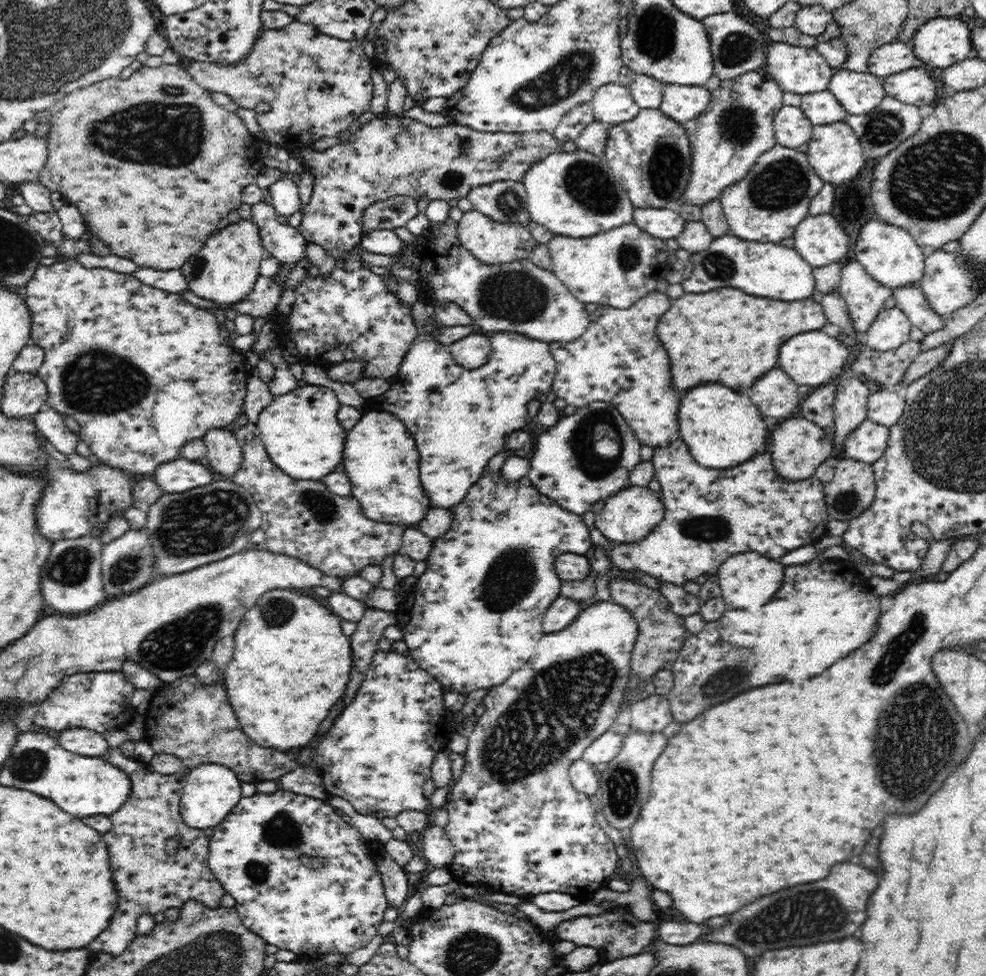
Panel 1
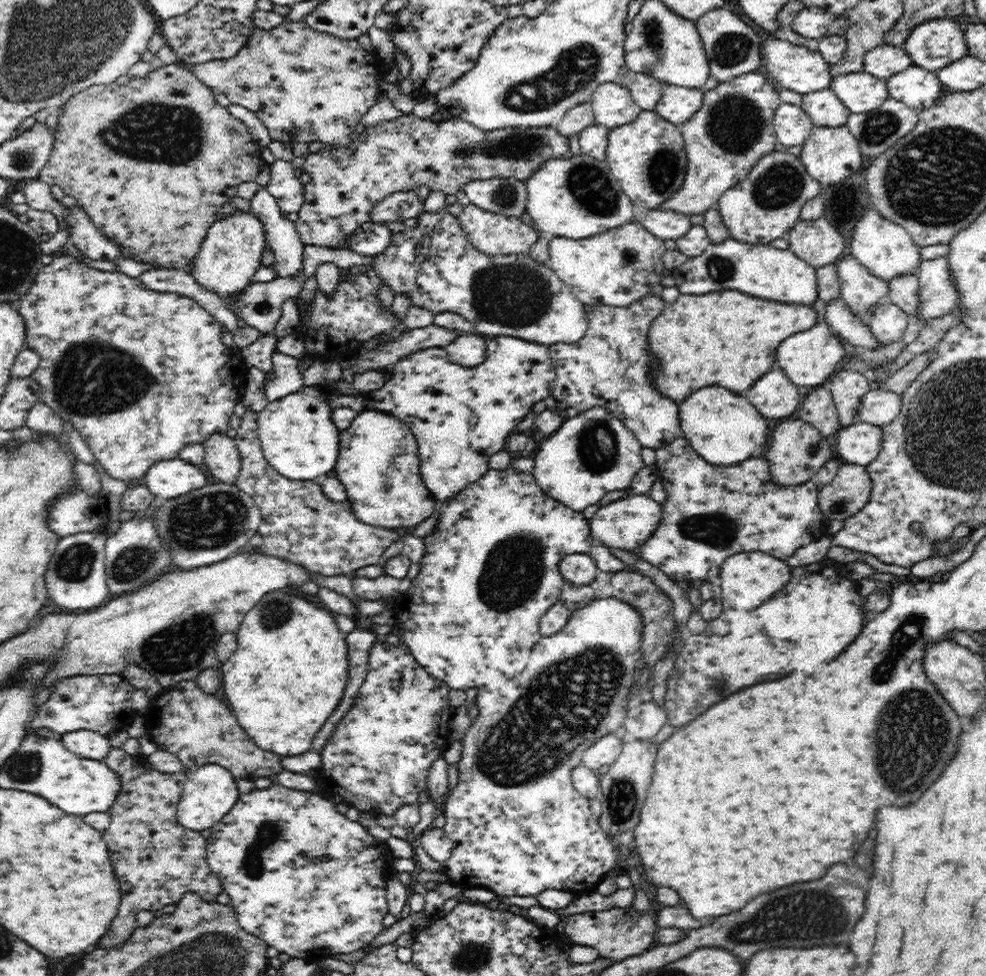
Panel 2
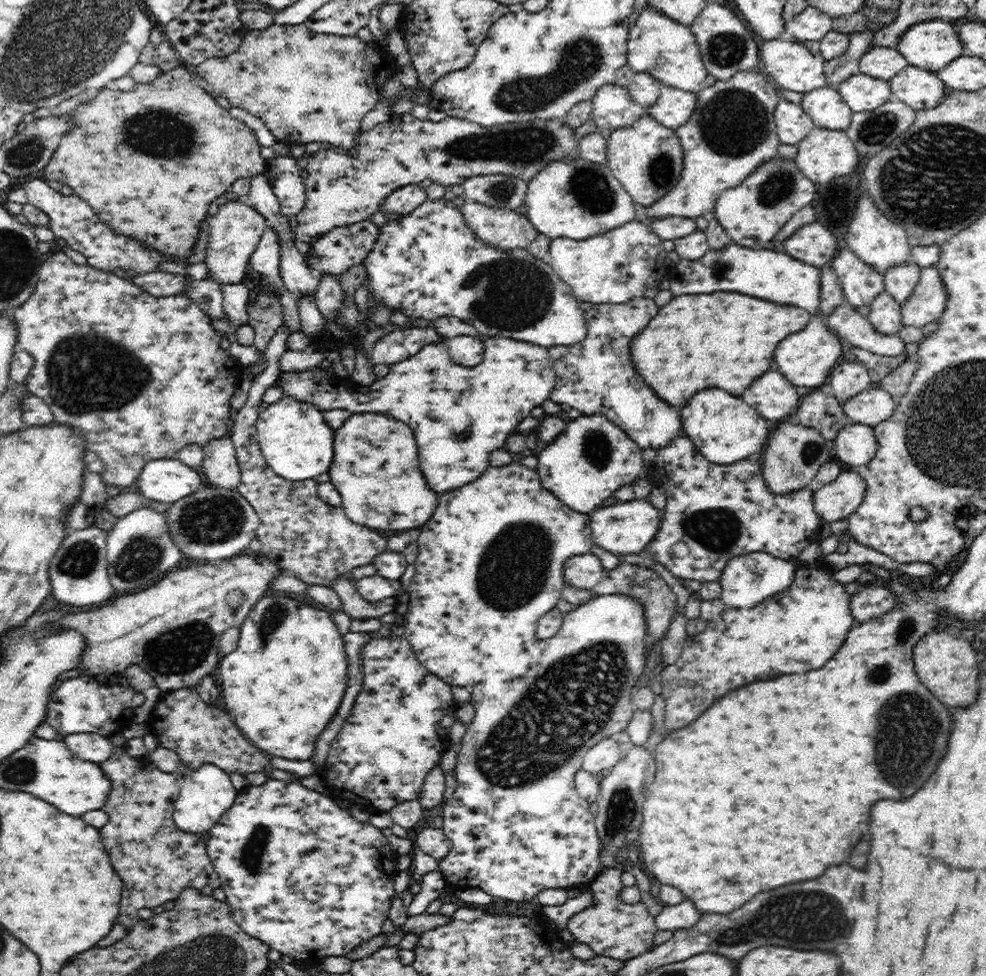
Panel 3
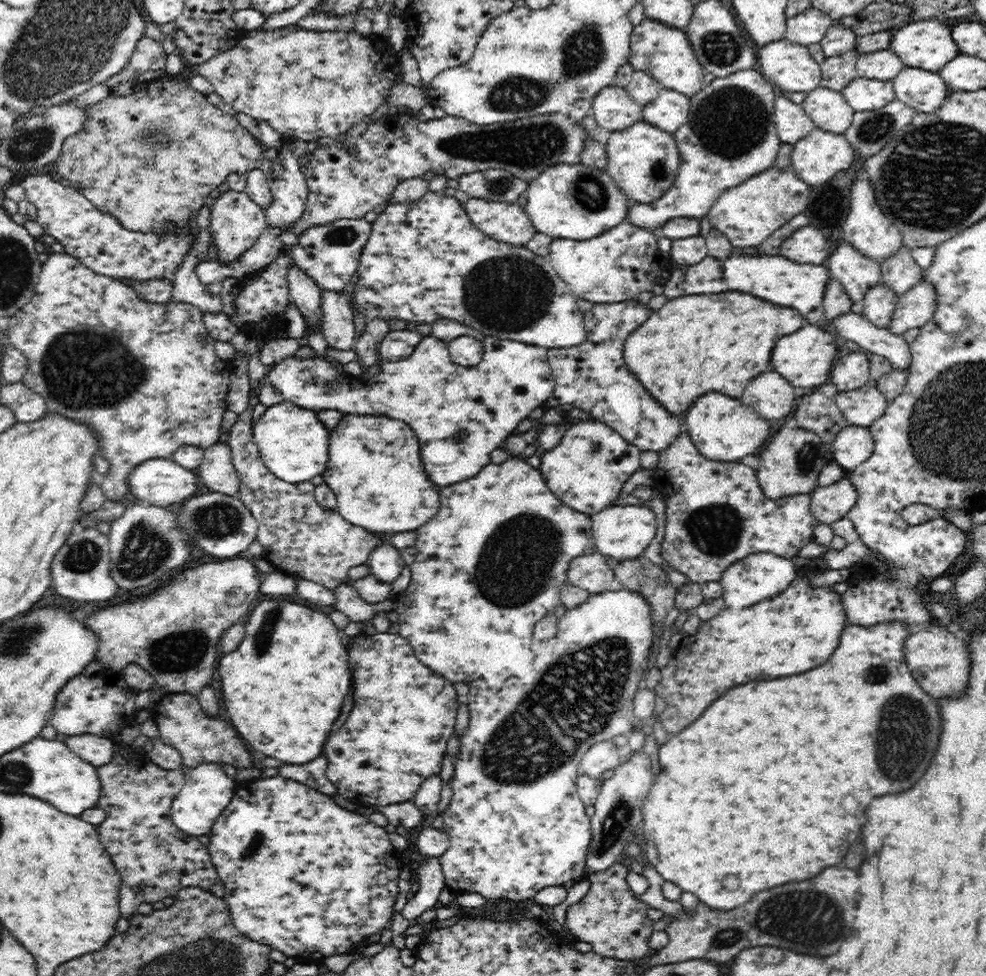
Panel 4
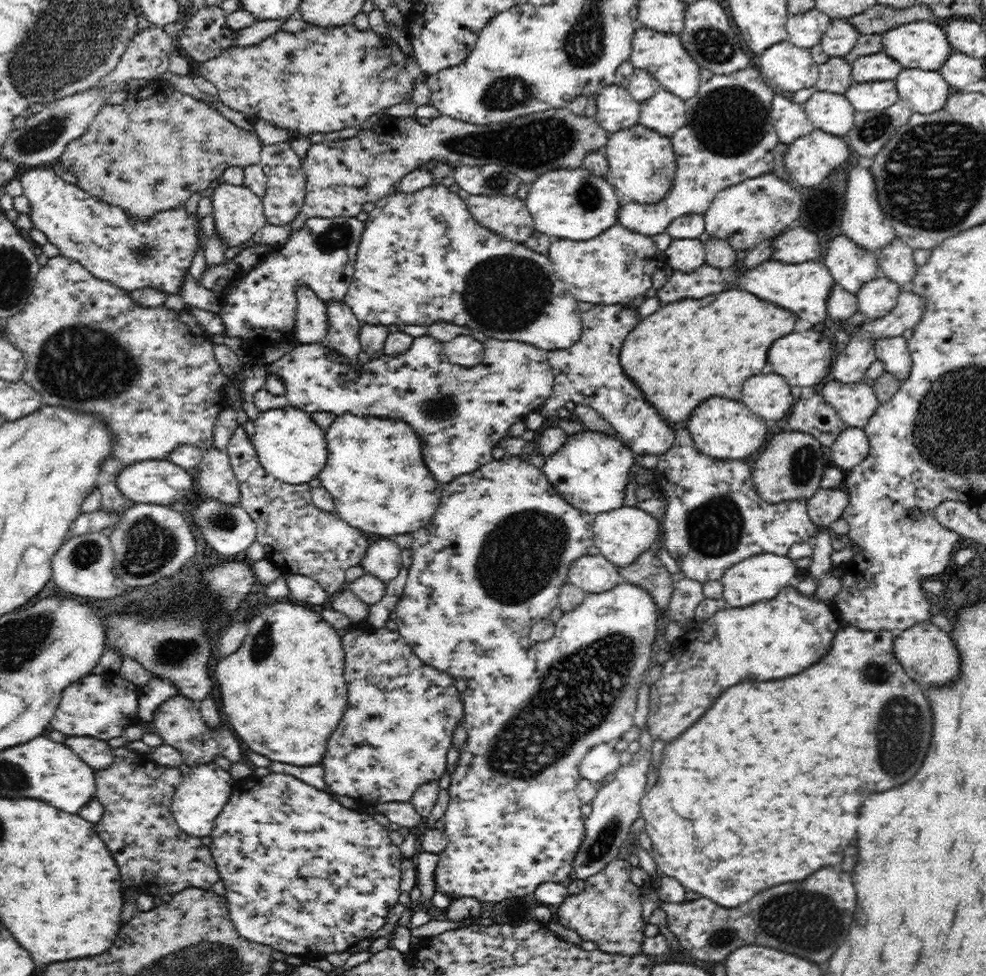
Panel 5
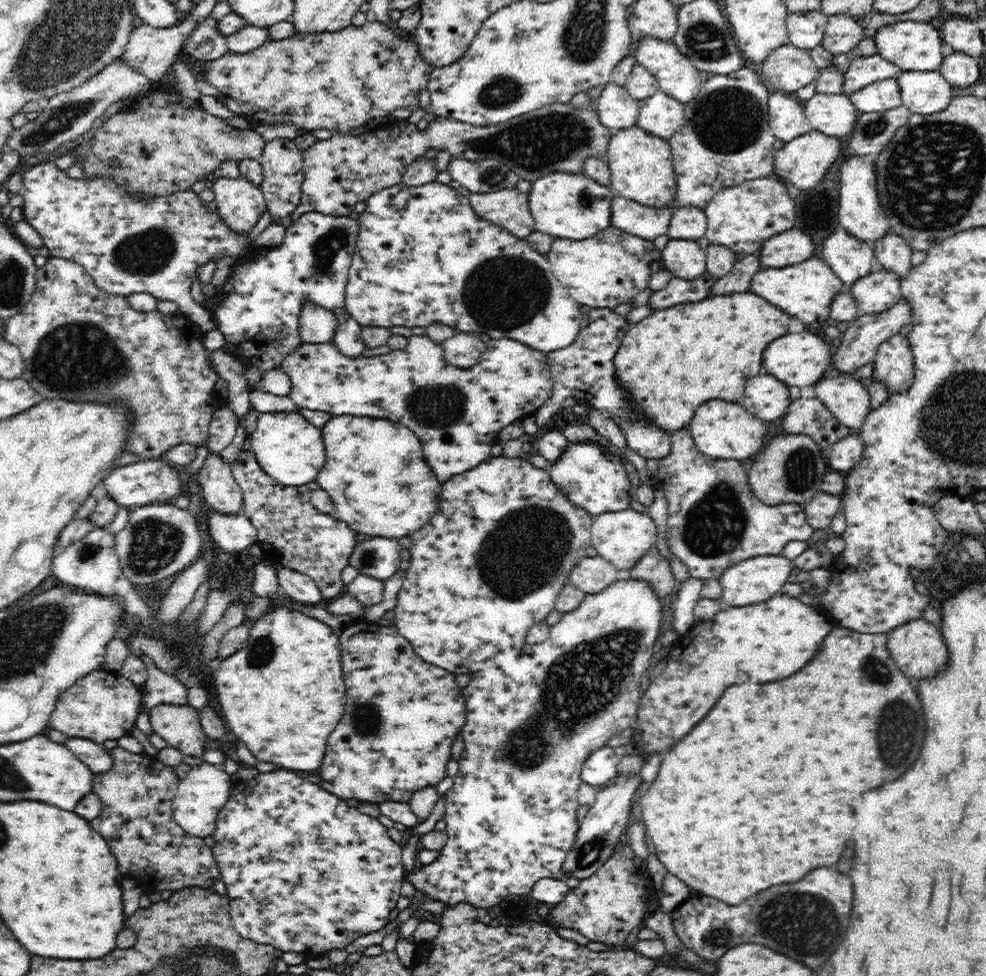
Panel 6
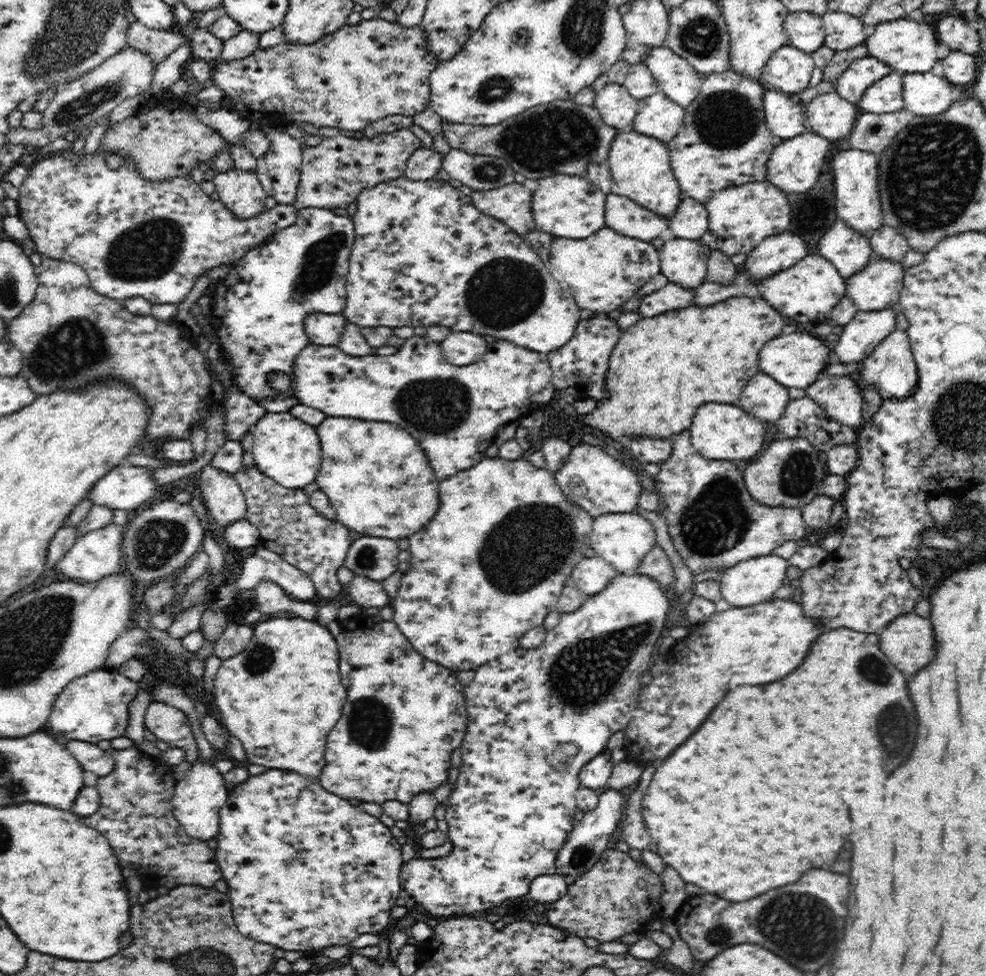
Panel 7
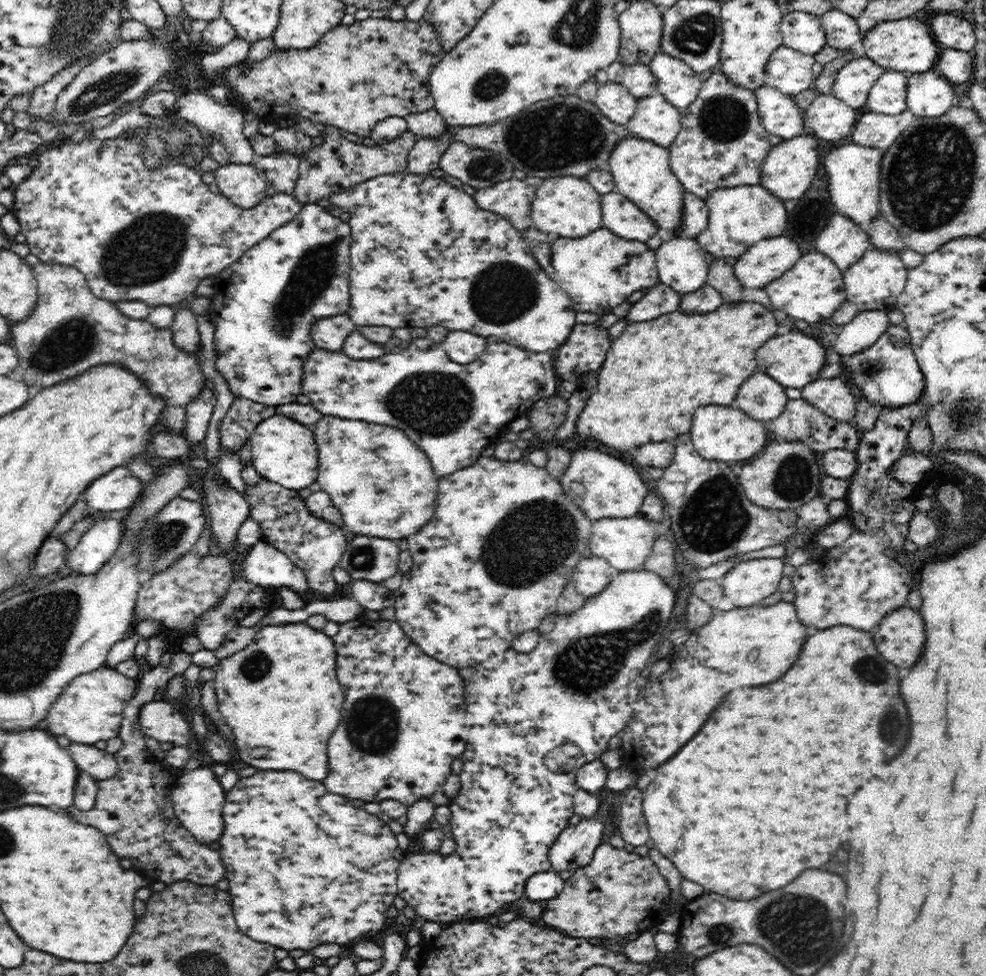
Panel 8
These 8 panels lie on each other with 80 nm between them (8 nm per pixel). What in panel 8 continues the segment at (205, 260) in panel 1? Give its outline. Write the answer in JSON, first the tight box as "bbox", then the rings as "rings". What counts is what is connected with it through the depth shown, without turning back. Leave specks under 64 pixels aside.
{"bbox":[214,164,266,210],"rings":[[[228,164],[214,173],[215,185],[225,198],[241,210],[252,210],[266,200],[266,182],[258,176],[256,168],[242,164]]]}

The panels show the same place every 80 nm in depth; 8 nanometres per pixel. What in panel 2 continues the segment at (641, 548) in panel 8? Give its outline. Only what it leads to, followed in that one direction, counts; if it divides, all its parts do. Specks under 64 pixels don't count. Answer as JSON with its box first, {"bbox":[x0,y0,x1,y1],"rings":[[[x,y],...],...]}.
{"bbox":[589,490,662,554],"rings":[[[628,490],[626,497],[600,507],[589,520],[589,525],[597,543],[607,544],[612,551],[621,554],[632,550],[632,548],[638,550],[640,544],[644,544],[644,541],[652,536],[662,517],[662,504],[654,501],[649,493],[638,494]]]}

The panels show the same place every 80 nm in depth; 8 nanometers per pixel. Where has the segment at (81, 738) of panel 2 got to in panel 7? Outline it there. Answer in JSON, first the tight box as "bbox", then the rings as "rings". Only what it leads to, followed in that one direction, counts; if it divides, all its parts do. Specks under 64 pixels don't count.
{"bbox":[65,739,115,777],"rings":[[[70,739],[65,745],[84,770],[99,777],[110,774],[115,766],[111,751],[102,750],[97,744]]]}

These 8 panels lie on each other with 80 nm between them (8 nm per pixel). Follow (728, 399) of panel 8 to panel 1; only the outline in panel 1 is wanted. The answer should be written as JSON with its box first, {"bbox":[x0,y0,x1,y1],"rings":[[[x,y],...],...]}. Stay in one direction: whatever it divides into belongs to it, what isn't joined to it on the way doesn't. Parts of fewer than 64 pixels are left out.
{"bbox":[656,288,826,390],"rings":[[[716,288],[708,292],[685,292],[674,299],[657,324],[656,332],[672,360],[672,376],[678,390],[690,390],[706,382],[722,382],[734,390],[744,390],[778,364],[778,350],[784,340],[800,332],[820,330],[826,323],[823,306],[812,297],[784,302],[748,296],[736,288]]]}

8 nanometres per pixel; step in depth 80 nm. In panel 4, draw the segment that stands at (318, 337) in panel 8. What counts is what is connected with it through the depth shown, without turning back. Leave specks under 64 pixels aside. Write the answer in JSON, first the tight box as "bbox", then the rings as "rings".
{"bbox":[286,262,322,326],"rings":[[[288,262],[289,270],[286,276],[289,298],[298,306],[305,322],[320,326],[322,309],[320,309],[321,288],[306,271],[298,269],[298,266]]]}

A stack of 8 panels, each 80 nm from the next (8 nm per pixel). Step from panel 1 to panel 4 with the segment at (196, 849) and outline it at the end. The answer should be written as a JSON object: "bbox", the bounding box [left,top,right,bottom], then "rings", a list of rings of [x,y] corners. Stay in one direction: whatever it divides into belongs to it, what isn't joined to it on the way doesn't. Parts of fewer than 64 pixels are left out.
{"bbox":[97,745,221,922],"rings":[[[116,745],[112,761],[97,768],[102,783],[98,806],[106,811],[107,817],[97,826],[100,840],[110,855],[121,876],[120,912],[128,922],[138,915],[142,903],[154,904],[168,897],[175,897],[186,887],[198,887],[210,892],[214,884],[221,882],[216,867],[210,858],[207,846],[200,843],[197,836],[186,835],[178,830],[171,817],[171,804],[186,782],[181,769],[164,770],[145,755],[140,755],[128,746]]]}

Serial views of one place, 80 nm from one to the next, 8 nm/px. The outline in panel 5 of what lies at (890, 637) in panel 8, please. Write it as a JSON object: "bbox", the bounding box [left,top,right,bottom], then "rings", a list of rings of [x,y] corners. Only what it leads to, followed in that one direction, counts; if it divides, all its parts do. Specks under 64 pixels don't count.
{"bbox":[894,620,960,690],"rings":[[[930,620],[924,624],[918,624],[914,628],[897,633],[894,640],[896,658],[904,667],[908,677],[912,678],[924,690],[930,687],[944,687],[952,684],[960,676],[960,654],[958,647],[954,645],[954,639],[950,633],[941,630]]]}

